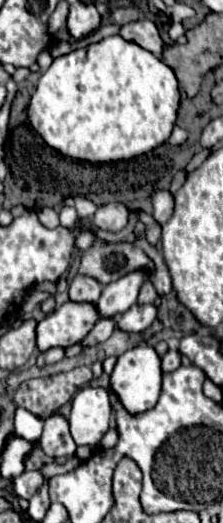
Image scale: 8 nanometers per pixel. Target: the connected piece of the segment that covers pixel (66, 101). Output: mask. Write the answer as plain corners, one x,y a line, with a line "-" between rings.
109,36
97,44
73,50
53,60
49,70
39,78
37,90
27,106
31,126
41,138
63,156
85,162
117,162
141,156
163,144
177,118
179,84
175,72
149,50
127,42
121,36

